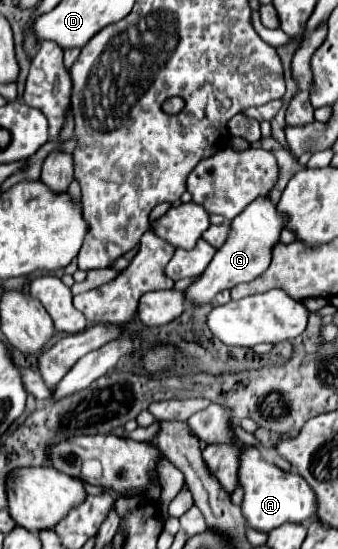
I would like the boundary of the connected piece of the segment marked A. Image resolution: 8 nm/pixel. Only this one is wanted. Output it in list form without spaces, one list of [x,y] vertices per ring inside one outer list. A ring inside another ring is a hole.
[[[254,446],[244,448],[242,466],[238,470],[240,484],[244,488],[242,514],[246,522],[260,532],[270,532],[282,524],[302,524],[318,514],[318,500],[314,490],[296,472],[284,472],[276,464],[264,460],[262,452]]]

